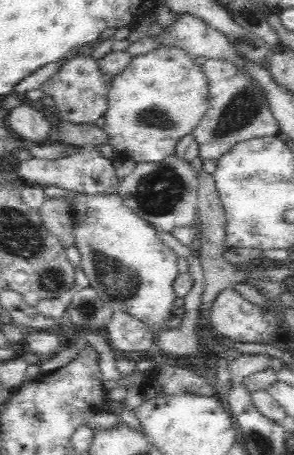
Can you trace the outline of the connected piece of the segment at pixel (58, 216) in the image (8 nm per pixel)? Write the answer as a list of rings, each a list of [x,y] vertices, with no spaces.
[[[47,198],[38,210],[42,225],[51,232],[51,235],[57,237],[63,247],[67,248],[69,245],[74,245],[72,231],[75,218],[70,211],[67,198]]]

